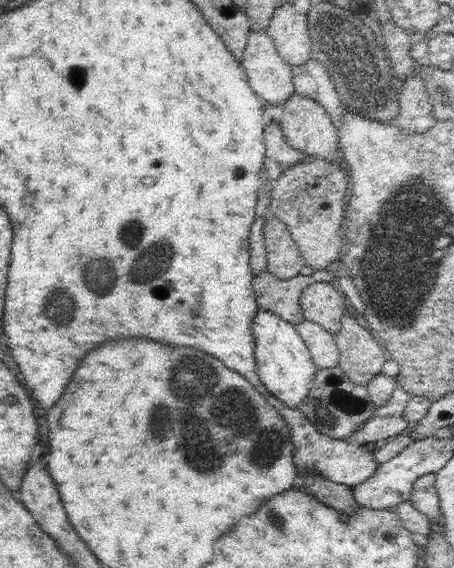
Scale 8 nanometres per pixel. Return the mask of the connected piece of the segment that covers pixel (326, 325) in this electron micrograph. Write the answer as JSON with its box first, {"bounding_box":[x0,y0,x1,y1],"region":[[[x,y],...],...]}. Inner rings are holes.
{"bounding_box":[300,282,346,335],"region":[[[313,282],[303,289],[300,308],[304,319],[319,324],[331,335],[341,329],[341,318],[346,314],[346,299],[335,285]]]}

